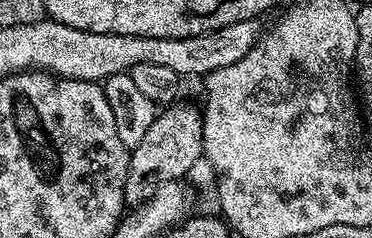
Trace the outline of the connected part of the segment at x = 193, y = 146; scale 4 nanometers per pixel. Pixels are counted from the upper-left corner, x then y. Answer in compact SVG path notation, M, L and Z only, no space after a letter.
M173 103L157 112L154 123L150 123L146 135L137 145L131 146L128 158L128 174L124 184L124 204L135 207L150 199L162 183L183 181L187 178L190 167L197 162L204 152L202 139L201 110L192 105Z

